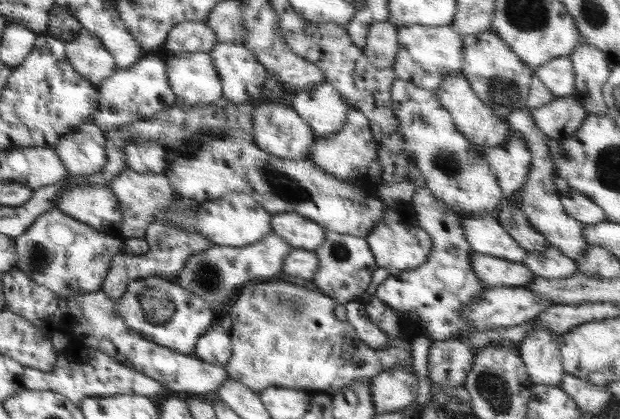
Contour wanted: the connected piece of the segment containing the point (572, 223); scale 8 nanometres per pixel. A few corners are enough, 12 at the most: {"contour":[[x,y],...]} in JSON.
{"contour":[[531,110],[506,118],[527,141],[531,170],[515,193],[530,225],[570,259],[589,247],[585,224],[554,191],[547,139]]}

